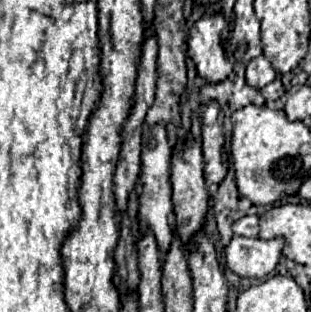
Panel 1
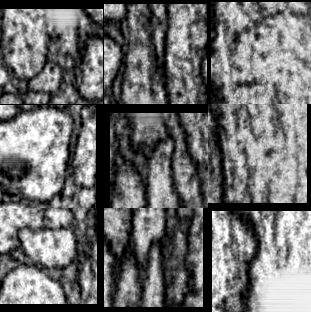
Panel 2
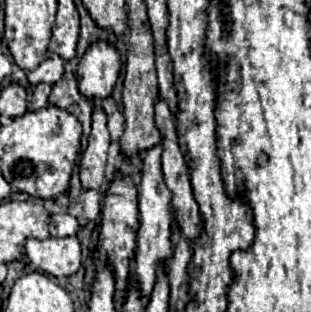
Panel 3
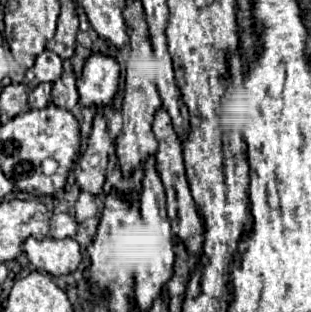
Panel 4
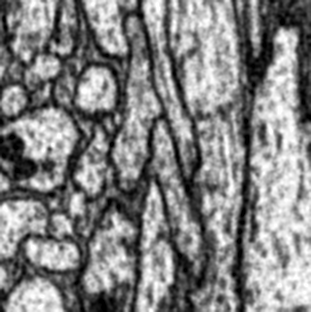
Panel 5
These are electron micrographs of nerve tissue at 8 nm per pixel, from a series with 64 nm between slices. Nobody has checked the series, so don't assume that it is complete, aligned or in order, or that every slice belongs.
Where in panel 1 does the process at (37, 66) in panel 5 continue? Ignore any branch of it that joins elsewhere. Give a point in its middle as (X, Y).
(258, 71)

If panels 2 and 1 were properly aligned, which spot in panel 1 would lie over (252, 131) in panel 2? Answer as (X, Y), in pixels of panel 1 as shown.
(54, 137)

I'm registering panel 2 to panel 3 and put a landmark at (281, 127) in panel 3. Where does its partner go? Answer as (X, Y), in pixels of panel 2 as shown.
(277, 121)

